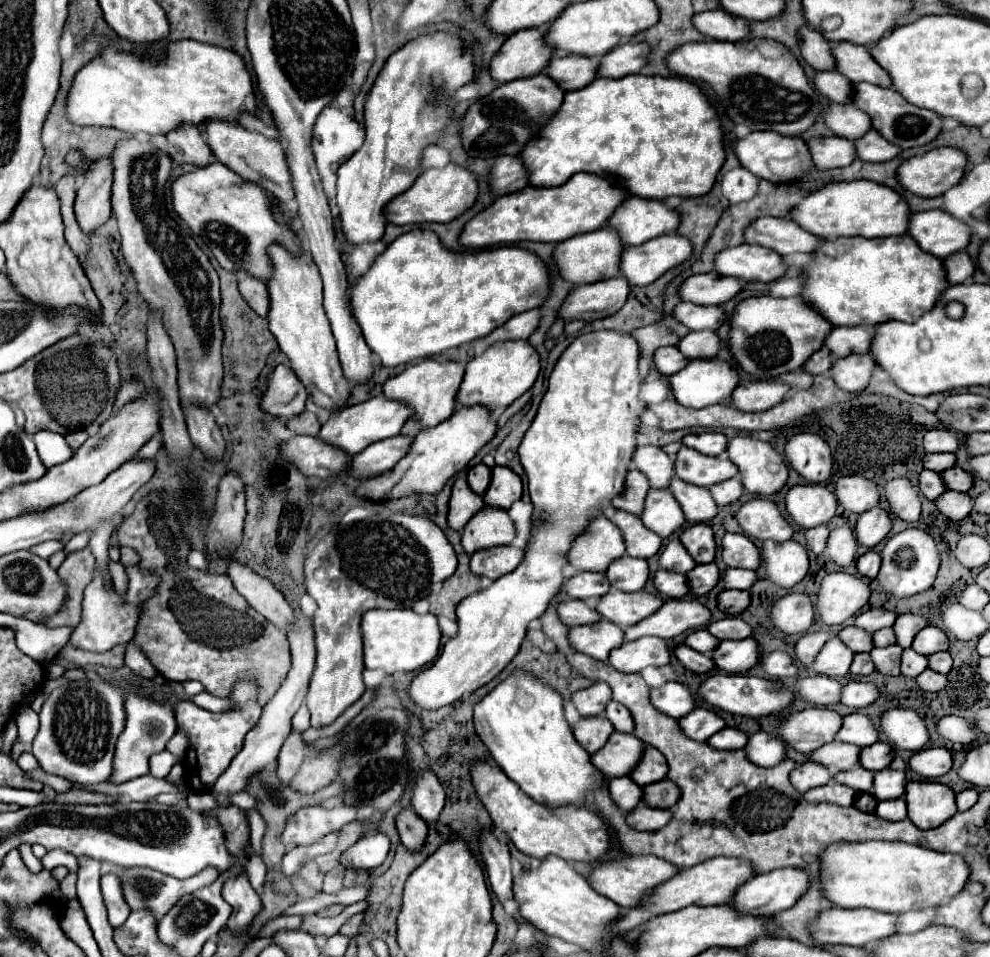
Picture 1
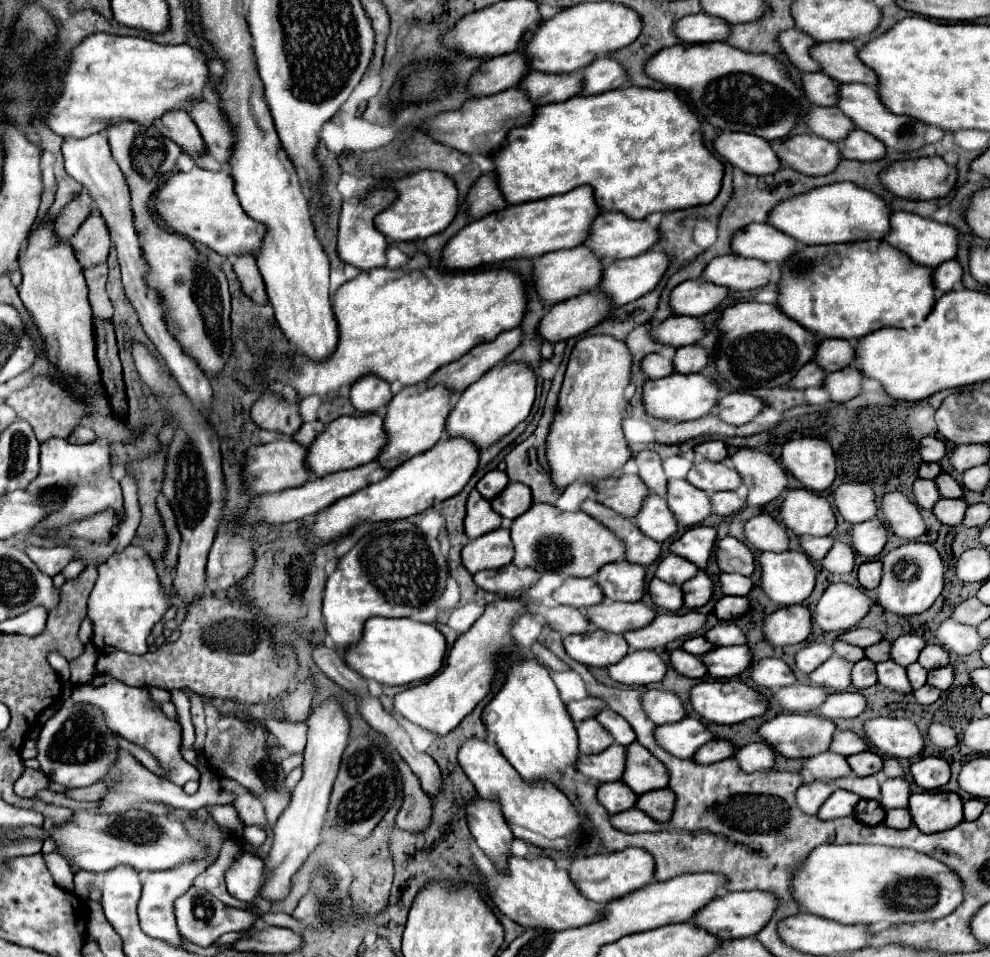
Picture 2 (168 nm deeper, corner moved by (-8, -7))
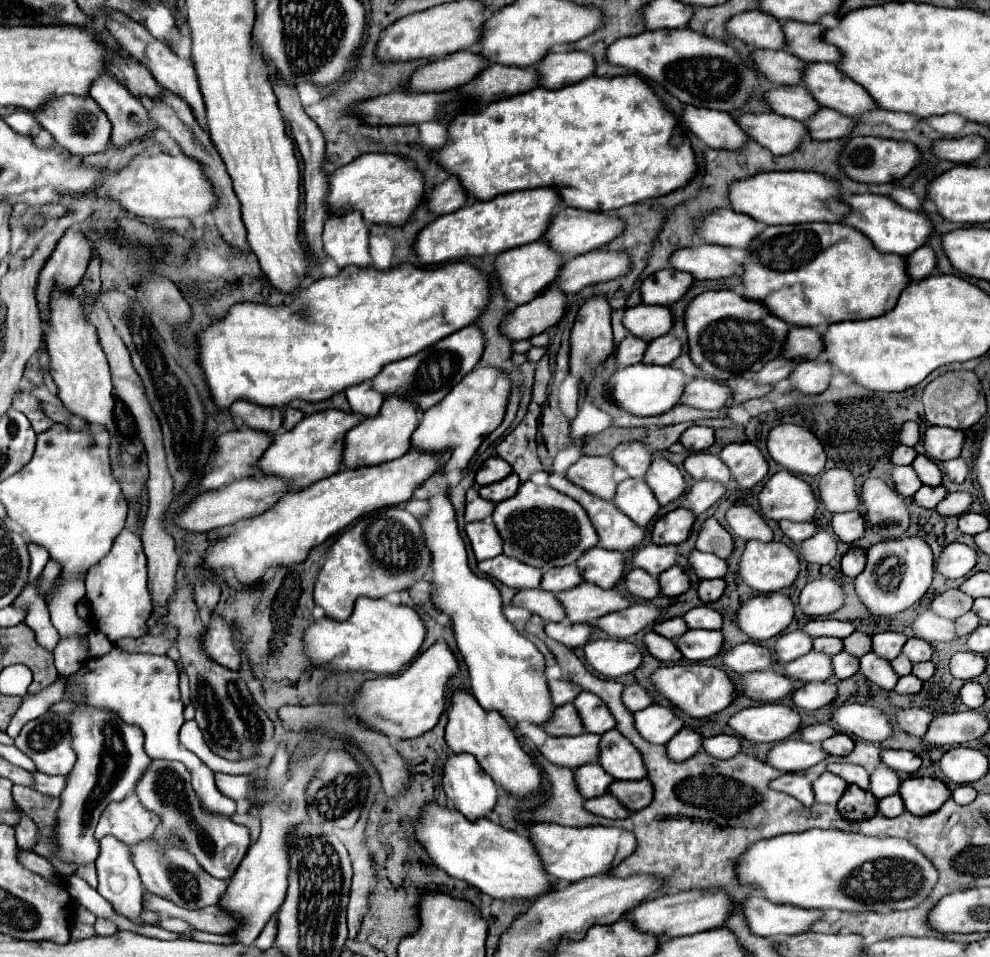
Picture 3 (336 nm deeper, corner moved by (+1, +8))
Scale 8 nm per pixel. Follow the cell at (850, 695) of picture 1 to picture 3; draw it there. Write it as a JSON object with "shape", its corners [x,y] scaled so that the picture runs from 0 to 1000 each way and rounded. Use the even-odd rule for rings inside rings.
{"shape":[[[813,714],[801,722],[801,735],[807,741],[827,741],[845,728],[845,718],[839,714]]]}

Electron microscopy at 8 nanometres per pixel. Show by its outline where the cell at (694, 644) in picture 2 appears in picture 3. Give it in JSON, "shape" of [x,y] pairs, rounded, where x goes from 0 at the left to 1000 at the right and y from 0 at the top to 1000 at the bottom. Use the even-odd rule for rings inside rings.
{"shape":[[[682,645],[682,647],[674,647],[674,649],[668,649],[662,653],[662,661],[666,664],[672,664],[674,668],[686,668],[690,661],[694,661],[696,655],[694,651],[690,649],[690,645]]]}

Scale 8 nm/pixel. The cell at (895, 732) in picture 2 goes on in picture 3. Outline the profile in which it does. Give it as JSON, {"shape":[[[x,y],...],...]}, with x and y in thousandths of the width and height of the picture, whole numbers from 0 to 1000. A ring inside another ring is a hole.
{"shape":[[[852,737],[843,745],[843,753],[849,764],[878,776],[890,776],[902,768],[900,751],[880,737]]]}

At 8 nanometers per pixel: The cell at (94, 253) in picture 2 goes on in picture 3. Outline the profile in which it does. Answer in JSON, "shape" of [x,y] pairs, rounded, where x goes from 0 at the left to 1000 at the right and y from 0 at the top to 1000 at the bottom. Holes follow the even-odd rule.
{"shape":[[[68,239],[56,262],[43,277],[37,296],[37,317],[43,335],[47,333],[47,317],[54,300],[74,302],[94,269],[94,254],[78,239]]]}

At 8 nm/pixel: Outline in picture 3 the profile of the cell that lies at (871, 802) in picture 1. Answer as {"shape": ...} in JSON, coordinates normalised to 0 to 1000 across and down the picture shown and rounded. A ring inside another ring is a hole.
{"shape":[[[858,820],[854,831],[849,833],[849,837],[845,839],[847,850],[854,856],[860,858],[870,858],[870,856],[878,856],[886,850],[886,833],[882,833],[882,829],[868,824],[866,820]]]}

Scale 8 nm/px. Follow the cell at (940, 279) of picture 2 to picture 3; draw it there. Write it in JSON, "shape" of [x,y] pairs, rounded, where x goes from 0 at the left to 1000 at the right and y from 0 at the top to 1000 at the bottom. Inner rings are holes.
{"shape":[[[932,256],[928,262],[922,262],[916,271],[916,285],[920,292],[934,292],[940,287],[940,283],[946,277],[946,266],[940,258]]]}

